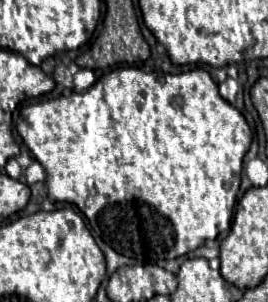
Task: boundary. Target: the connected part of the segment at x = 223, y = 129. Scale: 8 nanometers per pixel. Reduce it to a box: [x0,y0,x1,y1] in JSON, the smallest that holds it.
[17,68,251,264]

